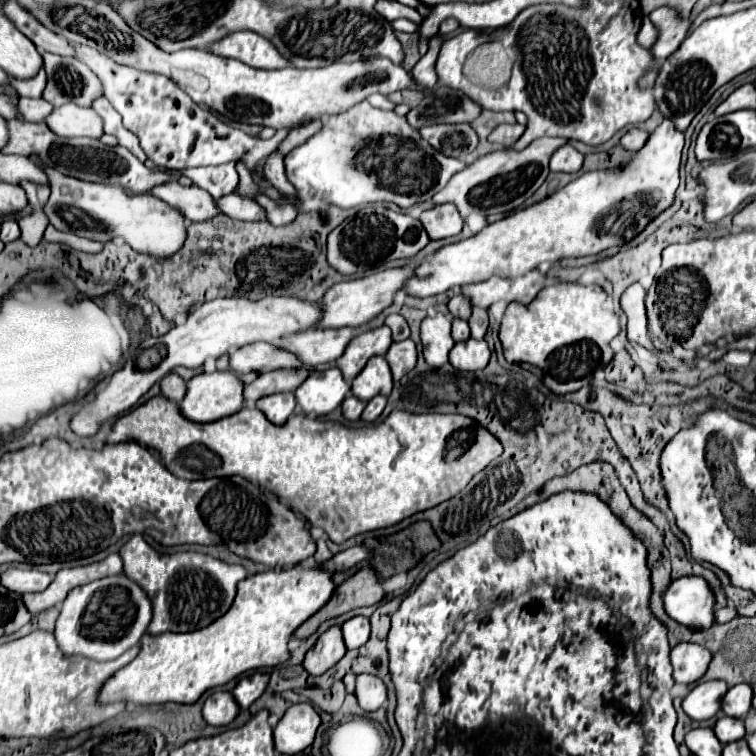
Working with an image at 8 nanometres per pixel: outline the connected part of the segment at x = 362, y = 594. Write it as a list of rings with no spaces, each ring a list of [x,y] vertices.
[[[364,567],[360,571],[356,571],[352,577],[348,577],[344,583],[340,583],[330,601],[316,611],[310,619],[306,619],[296,631],[294,637],[298,639],[306,639],[308,635],[312,635],[320,623],[338,617],[346,611],[352,611],[356,607],[366,607],[366,605],[376,605],[380,599],[384,597],[384,591],[376,579],[376,573],[370,567]]]

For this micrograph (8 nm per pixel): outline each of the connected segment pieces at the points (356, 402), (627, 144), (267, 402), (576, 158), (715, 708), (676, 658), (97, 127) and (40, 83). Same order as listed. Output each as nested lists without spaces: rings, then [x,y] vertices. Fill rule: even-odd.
[[[348,395],[344,399],[344,405],[342,405],[342,415],[348,419],[348,421],[358,421],[360,419],[360,413],[364,409],[364,403],[352,395]]]
[[[630,129],[630,131],[620,139],[620,145],[622,145],[624,149],[628,149],[628,151],[638,151],[638,149],[644,145],[646,139],[648,139],[648,133],[646,133],[646,131],[642,131],[642,129]]]
[[[274,393],[256,401],[256,407],[266,415],[266,419],[274,425],[284,425],[286,419],[292,415],[296,405],[294,393]]]
[[[562,145],[554,151],[550,159],[550,171],[562,171],[562,173],[576,173],[582,167],[584,155],[576,151],[572,145]]]
[[[720,679],[700,683],[686,695],[686,699],[682,701],[682,707],[688,713],[688,717],[696,721],[710,719],[720,711],[722,697],[726,691],[728,691],[728,685],[726,681],[720,681]]]
[[[680,643],[670,653],[672,667],[674,667],[674,679],[676,683],[694,683],[698,681],[712,661],[712,653],[706,647],[700,647],[696,643]]]
[[[62,105],[48,115],[46,125],[60,137],[102,137],[102,119],[92,107]]]
[[[42,67],[36,77],[28,79],[28,81],[10,81],[10,83],[20,93],[20,97],[34,97],[34,99],[38,99],[44,93],[47,84],[47,75],[45,69]]]

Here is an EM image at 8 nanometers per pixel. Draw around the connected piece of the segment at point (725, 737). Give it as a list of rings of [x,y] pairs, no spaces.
[[[722,717],[722,719],[718,719],[718,723],[714,727],[714,733],[716,733],[716,737],[720,739],[722,745],[738,741],[738,739],[742,739],[746,735],[742,719],[734,719],[734,717]]]

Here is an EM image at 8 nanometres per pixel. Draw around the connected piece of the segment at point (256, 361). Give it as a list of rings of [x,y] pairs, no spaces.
[[[250,343],[230,353],[230,369],[236,373],[240,371],[242,375],[250,371],[266,373],[280,367],[306,367],[306,365],[302,365],[292,353],[276,349],[276,345],[272,343]]]

